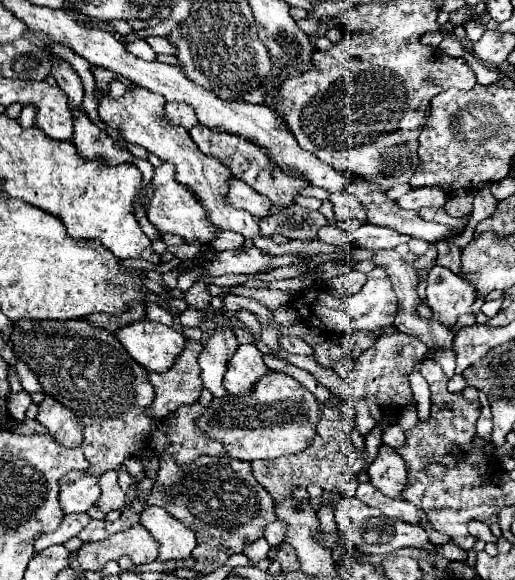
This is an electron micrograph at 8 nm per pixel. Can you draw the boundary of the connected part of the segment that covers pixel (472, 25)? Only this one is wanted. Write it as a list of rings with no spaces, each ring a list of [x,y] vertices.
[[[468,20],[468,22],[464,22],[462,26],[464,26],[464,30],[468,32],[468,40],[470,40],[470,42],[476,42],[476,40],[482,36],[482,32],[486,30],[484,24],[480,24],[478,20]]]

